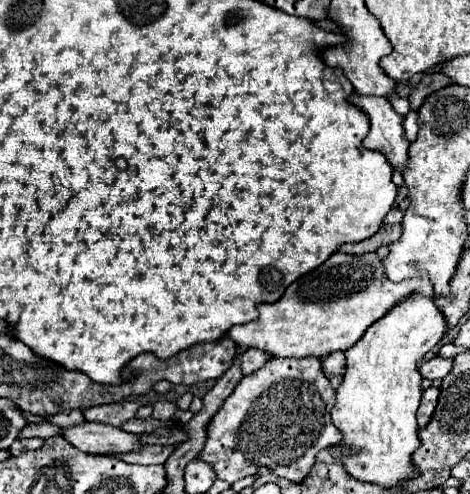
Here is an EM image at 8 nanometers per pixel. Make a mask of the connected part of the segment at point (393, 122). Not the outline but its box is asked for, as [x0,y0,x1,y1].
[347,93,409,171]

